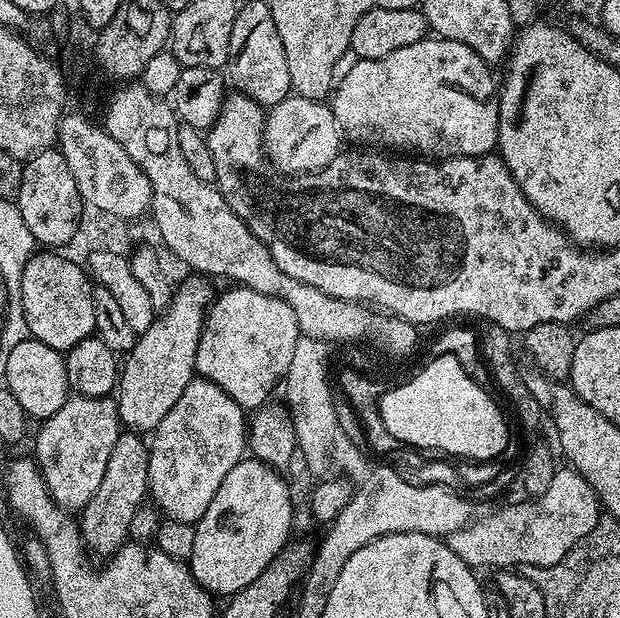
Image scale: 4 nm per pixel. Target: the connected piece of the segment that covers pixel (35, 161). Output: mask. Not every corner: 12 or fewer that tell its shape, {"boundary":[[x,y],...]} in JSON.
{"boundary":[[58,148],[26,158],[17,204],[33,239],[58,247],[85,203]]}

